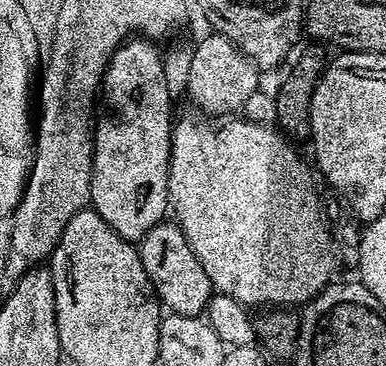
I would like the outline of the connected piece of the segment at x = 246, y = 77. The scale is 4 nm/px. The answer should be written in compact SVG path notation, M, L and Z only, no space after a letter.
M210 32L210 37L192 46L188 99L194 101L205 115L233 115L240 110L247 95L258 92L259 69L228 41L223 34Z

